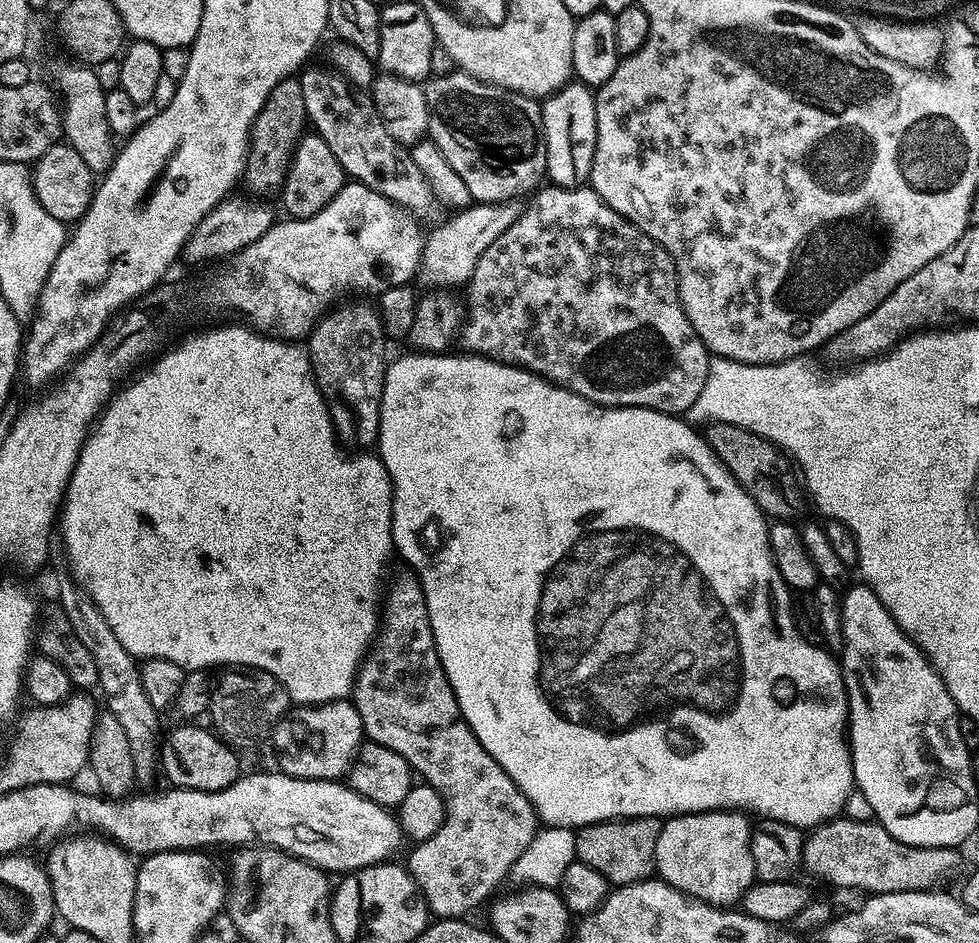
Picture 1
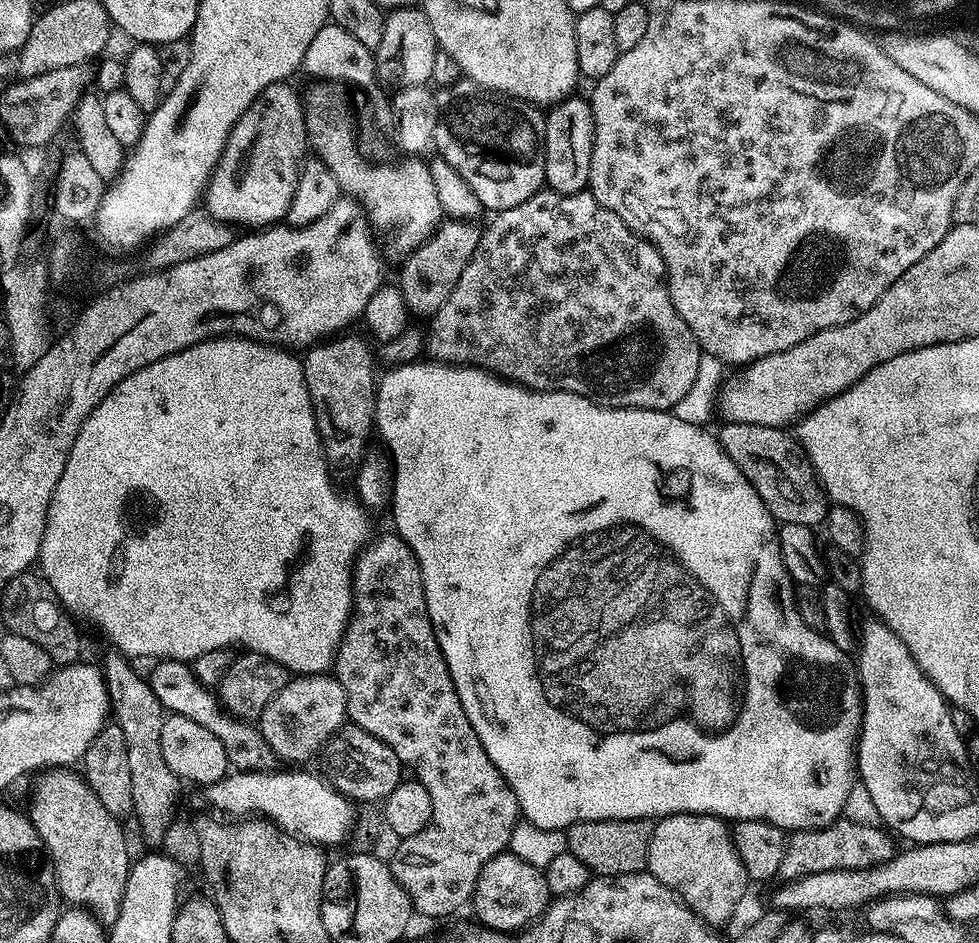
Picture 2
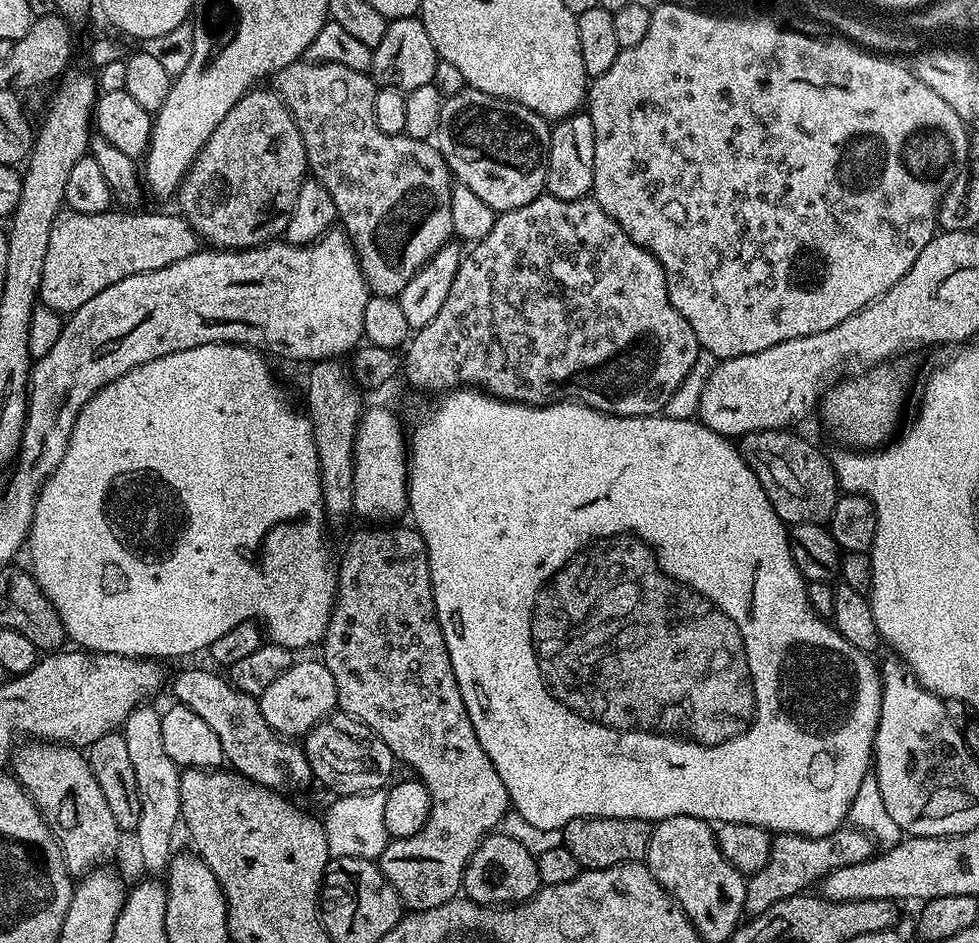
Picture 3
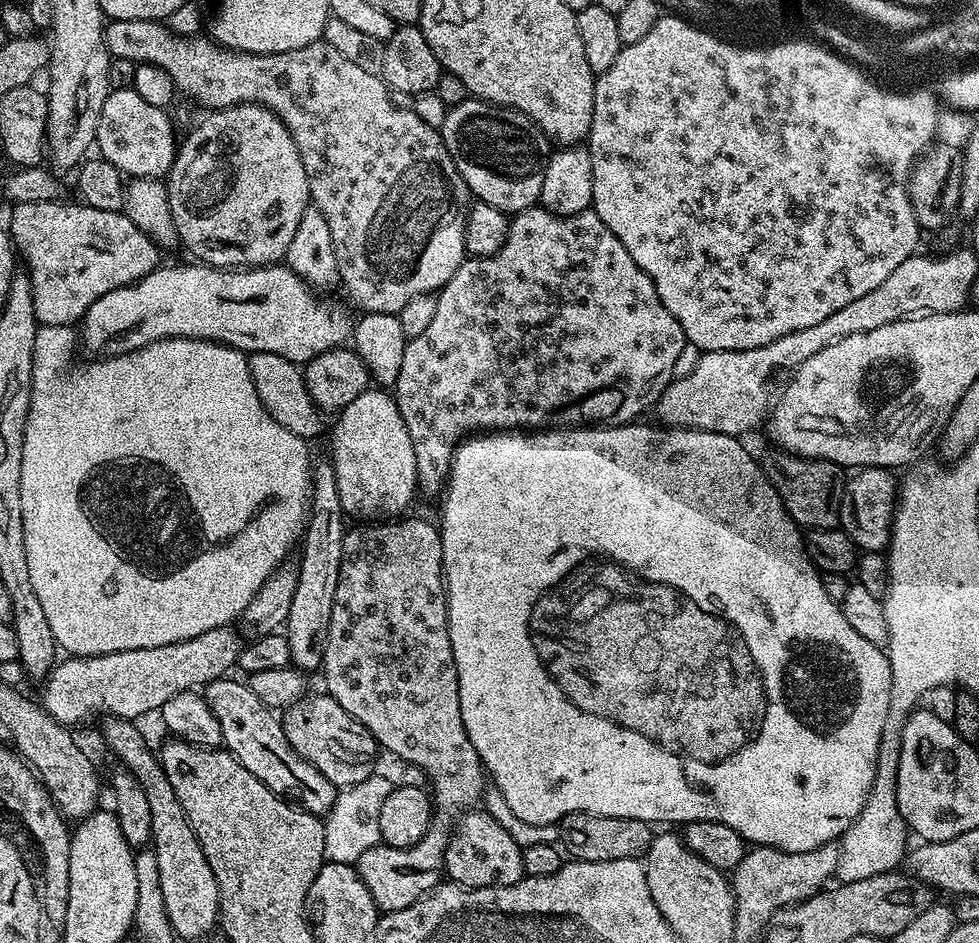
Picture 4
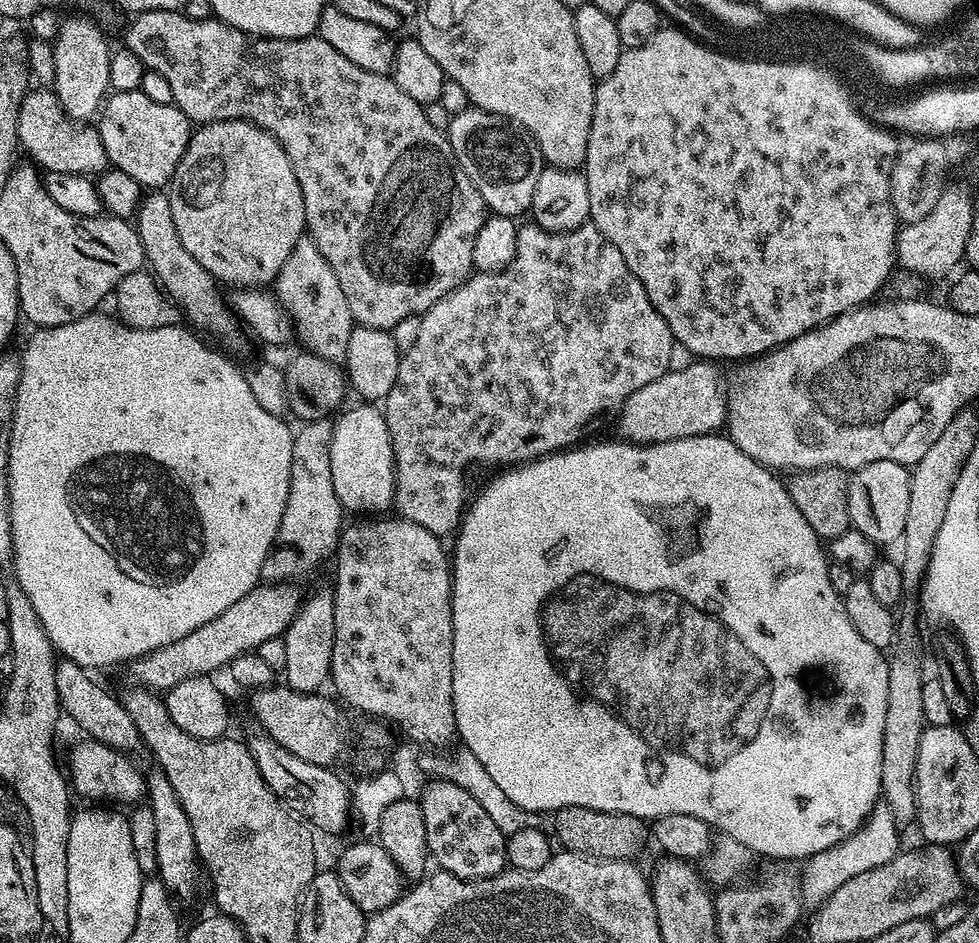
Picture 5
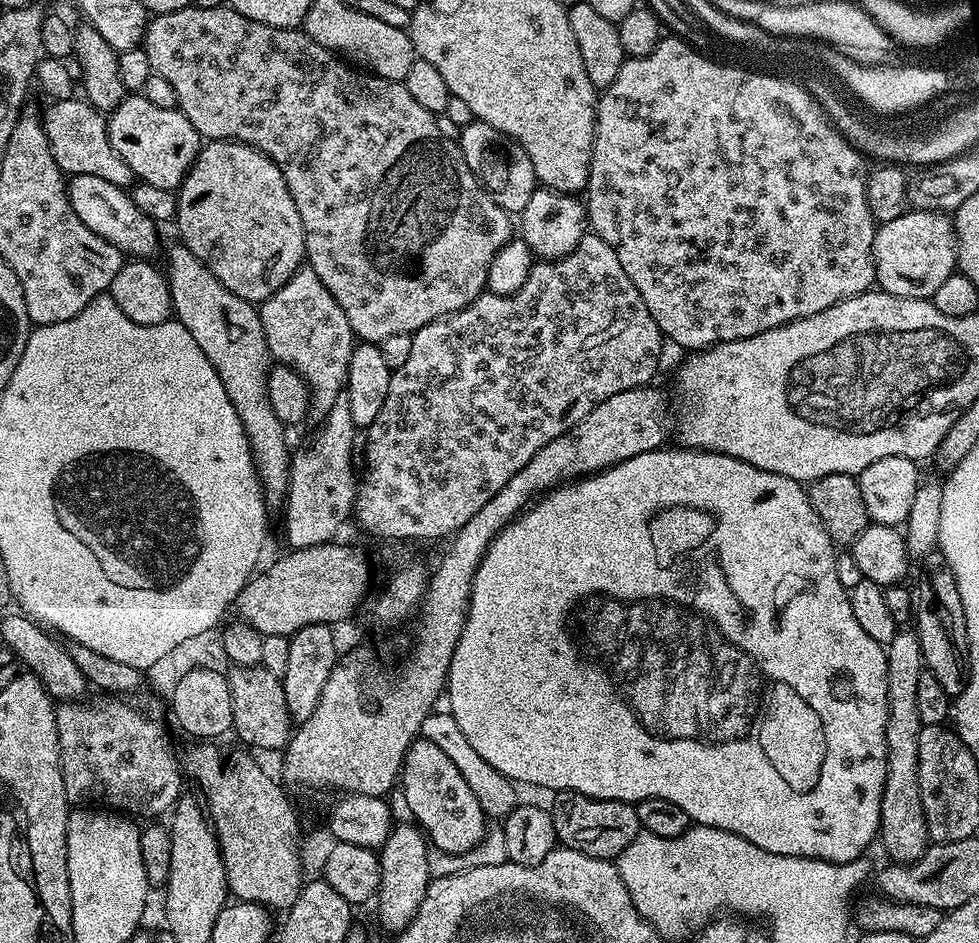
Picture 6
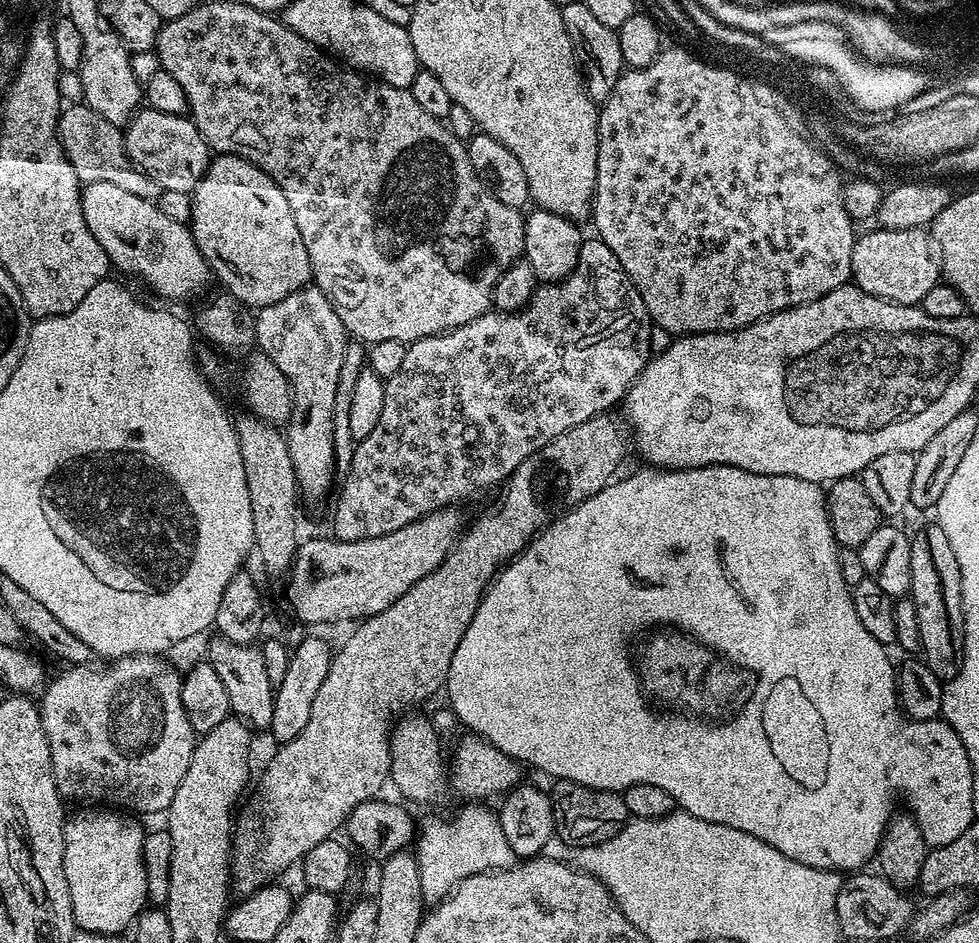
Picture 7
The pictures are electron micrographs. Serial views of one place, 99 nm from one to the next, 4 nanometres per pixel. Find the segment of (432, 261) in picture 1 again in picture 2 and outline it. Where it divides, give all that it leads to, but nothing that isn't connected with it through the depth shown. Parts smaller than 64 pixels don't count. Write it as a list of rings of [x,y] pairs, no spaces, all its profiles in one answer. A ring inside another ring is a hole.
[[[449,219],[441,223],[440,227],[432,233],[431,238],[417,252],[413,252],[407,260],[403,261],[401,268],[404,269],[400,272],[398,287],[413,317],[431,318],[435,316],[442,302],[450,298],[450,290],[454,290],[466,262],[480,241],[481,229],[475,228],[476,226],[472,222]]]

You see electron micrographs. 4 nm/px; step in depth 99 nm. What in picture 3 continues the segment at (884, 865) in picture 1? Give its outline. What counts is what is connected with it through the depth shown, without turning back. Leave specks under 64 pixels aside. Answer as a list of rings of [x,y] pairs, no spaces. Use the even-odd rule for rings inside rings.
[[[842,826],[825,836],[780,834],[773,839],[770,859],[762,870],[747,877],[745,913],[759,914],[791,896],[801,895],[812,883],[823,881],[829,872],[842,866],[854,866],[873,855],[874,845],[865,832],[855,826]]]

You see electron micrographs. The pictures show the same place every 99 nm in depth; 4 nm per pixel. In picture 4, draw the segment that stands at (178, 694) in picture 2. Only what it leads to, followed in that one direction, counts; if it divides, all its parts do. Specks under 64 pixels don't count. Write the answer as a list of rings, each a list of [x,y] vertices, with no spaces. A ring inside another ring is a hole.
[[[228,679],[212,680],[202,688],[204,701],[218,718],[223,747],[281,800],[287,800],[299,811],[308,812],[311,816],[323,817],[329,813],[338,795],[336,785],[310,762],[306,762],[306,758],[299,756],[290,742],[286,742],[284,726],[277,713],[264,705],[262,698],[250,690],[247,682]]]

